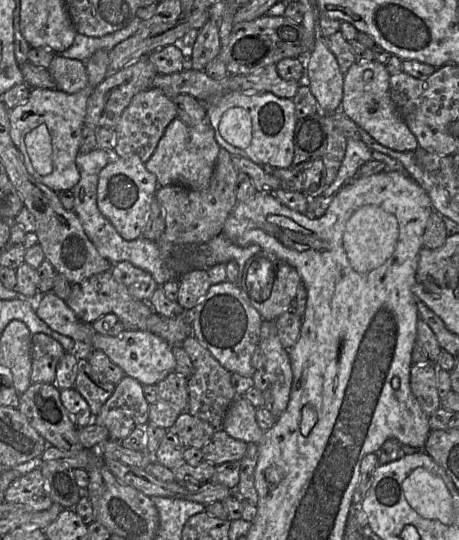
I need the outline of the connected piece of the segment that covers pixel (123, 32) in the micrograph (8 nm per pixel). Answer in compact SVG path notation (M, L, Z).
M137 16L126 27L103 37L89 37L76 33L73 44L59 53L68 59L86 62L96 51L110 51L120 42L133 36L141 28L142 19Z

